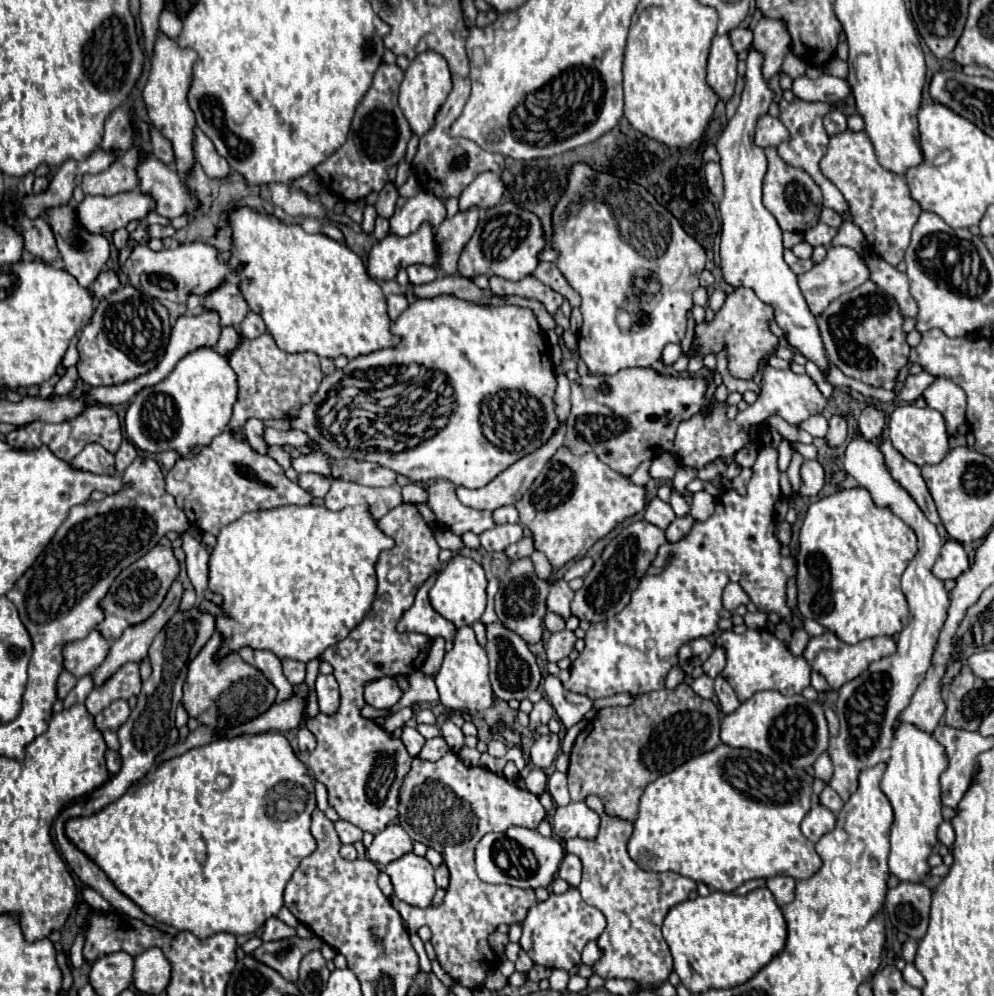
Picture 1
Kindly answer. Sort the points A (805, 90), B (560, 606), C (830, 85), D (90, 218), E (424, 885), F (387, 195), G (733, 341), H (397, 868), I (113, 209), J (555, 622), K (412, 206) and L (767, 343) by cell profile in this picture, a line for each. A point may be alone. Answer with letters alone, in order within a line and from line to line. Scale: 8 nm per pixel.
A C
B
D I
E H
F
G L
J
K

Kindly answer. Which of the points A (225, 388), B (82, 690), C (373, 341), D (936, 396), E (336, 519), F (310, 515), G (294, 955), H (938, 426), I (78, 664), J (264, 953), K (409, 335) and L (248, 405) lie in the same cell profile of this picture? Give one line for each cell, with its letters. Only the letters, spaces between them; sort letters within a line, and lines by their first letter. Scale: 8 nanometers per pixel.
A
B
C
D
E F
G J
H
I
K
L

